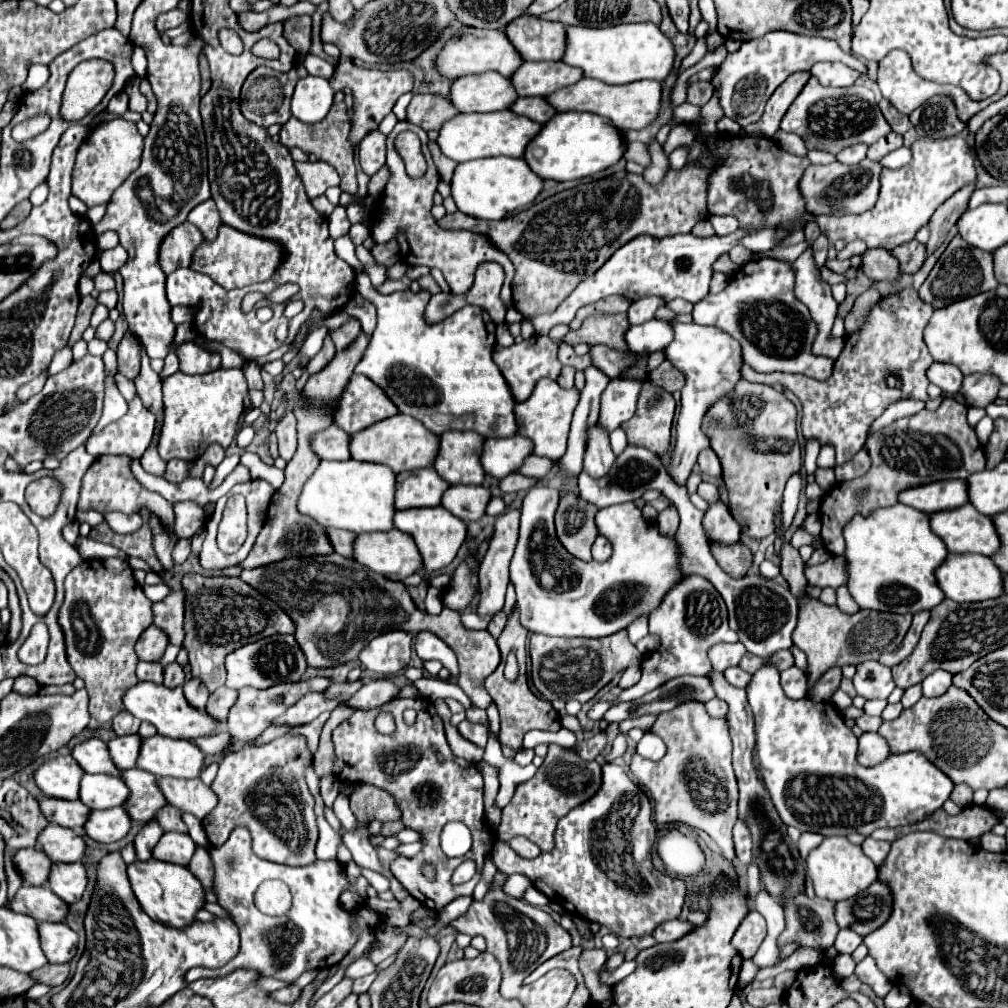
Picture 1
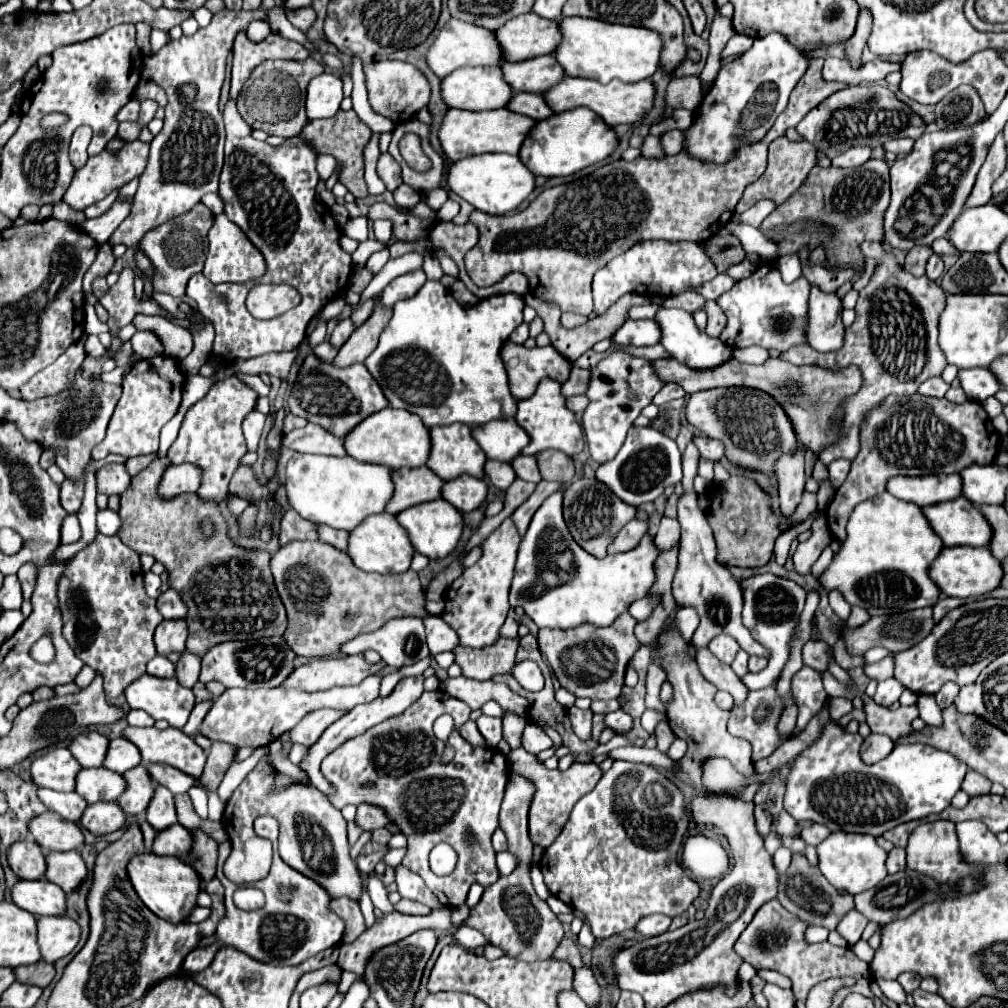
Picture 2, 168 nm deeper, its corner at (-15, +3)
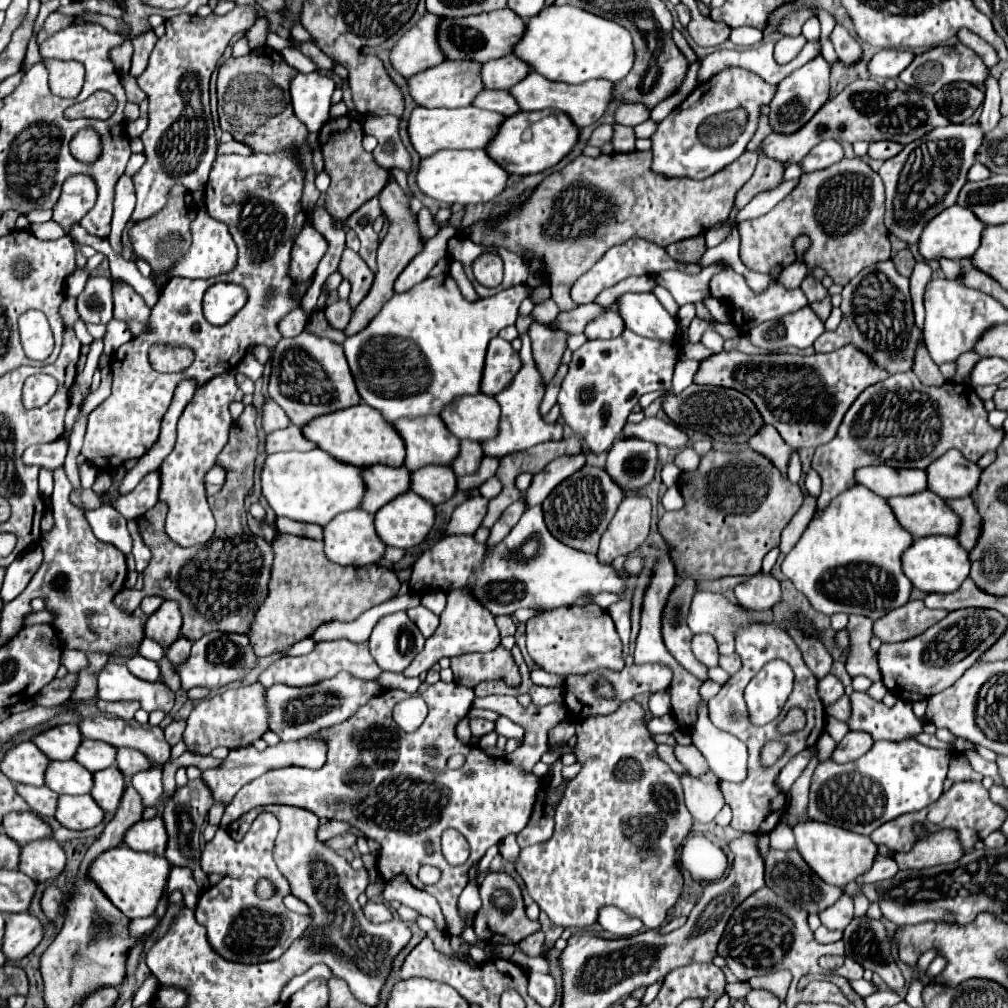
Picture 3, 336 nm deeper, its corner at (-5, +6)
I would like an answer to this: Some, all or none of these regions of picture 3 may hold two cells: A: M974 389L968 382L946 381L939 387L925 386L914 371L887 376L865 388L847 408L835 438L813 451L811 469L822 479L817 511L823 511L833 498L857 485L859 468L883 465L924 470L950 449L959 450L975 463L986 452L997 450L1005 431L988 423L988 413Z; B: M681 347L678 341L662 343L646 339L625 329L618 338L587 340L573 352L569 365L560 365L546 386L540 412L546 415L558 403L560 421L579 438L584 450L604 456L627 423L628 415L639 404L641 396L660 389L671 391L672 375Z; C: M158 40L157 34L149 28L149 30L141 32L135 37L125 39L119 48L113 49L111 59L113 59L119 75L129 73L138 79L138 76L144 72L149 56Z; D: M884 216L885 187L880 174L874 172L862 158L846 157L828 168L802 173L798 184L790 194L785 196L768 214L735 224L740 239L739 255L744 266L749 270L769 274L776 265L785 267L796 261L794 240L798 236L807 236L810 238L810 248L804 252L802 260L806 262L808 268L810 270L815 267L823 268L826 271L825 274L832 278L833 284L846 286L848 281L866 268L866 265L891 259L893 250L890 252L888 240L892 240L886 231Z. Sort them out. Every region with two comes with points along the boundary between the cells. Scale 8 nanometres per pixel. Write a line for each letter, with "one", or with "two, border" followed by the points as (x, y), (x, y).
A: one
B: two, border (569, 365), (561, 381), (556, 397), (557, 402)
C: two, border (130, 39), (132, 55), (129, 73)
D: one

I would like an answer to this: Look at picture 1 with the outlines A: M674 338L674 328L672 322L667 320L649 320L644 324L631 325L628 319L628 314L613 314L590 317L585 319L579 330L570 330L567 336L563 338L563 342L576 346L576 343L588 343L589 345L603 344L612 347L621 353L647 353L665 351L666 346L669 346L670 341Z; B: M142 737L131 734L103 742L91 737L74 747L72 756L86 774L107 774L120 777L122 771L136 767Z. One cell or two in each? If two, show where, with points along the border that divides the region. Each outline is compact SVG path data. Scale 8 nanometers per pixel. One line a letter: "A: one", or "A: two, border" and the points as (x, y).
A: two, border (631, 325), (624, 334), (624, 341), (630, 352)
B: two, border (108, 742), (109, 756), (122, 770)

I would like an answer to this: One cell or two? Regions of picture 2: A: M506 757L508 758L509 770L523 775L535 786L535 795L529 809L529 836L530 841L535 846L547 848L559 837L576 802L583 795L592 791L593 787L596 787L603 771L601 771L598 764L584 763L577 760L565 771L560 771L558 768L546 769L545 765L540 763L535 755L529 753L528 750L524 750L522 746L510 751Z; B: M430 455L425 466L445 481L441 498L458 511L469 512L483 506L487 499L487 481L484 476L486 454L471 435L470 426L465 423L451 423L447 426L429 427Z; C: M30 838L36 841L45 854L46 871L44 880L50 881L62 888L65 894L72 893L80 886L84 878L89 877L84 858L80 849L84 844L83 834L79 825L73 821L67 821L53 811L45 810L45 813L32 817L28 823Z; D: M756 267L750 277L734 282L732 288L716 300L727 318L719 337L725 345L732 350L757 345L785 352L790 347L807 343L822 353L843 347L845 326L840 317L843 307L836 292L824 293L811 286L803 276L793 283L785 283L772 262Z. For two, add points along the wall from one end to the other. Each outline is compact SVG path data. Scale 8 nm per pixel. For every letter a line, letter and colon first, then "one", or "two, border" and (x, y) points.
A: one
B: two, border (483, 479), (462, 473), (445, 481)
C: two, border (79, 850), (50, 850), (44, 853)
D: two, border (811, 286), (807, 303), (806, 322), (804, 324), (804, 338), (807, 342)

